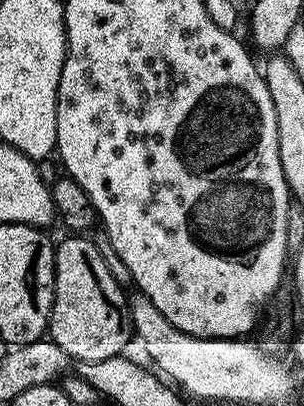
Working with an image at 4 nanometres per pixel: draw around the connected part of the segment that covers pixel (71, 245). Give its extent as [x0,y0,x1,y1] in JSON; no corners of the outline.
[49,238,132,362]

